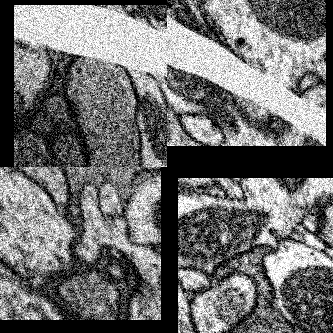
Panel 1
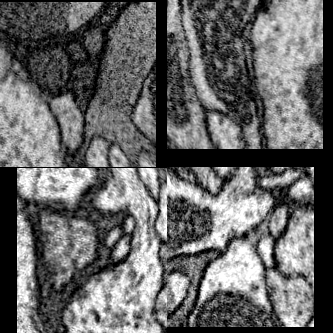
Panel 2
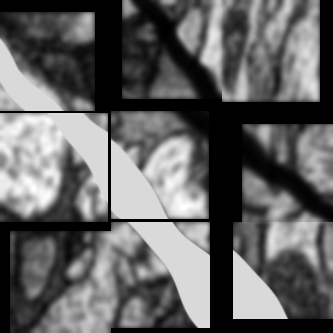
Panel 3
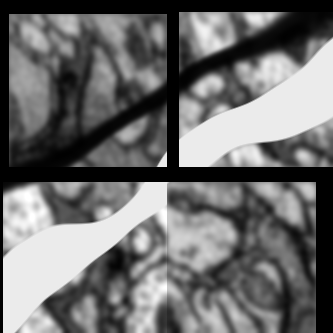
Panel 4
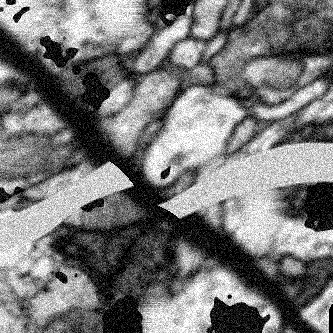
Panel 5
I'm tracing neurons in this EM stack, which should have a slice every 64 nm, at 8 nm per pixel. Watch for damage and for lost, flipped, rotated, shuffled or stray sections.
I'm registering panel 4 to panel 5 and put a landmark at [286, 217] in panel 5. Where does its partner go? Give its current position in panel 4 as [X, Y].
[153, 315]

